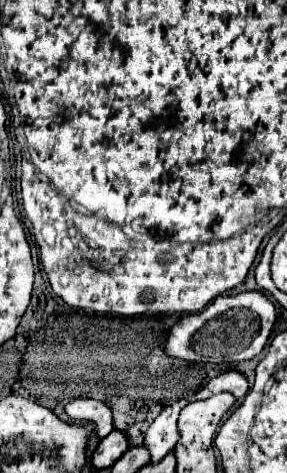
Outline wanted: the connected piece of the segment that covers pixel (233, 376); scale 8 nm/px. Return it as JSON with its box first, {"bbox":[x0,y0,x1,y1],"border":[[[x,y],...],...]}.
{"bbox":[193,369,249,399],"border":[[[229,369],[229,371],[221,373],[221,375],[217,375],[215,379],[211,379],[203,389],[199,389],[193,395],[193,399],[209,399],[209,397],[213,397],[215,393],[221,393],[221,391],[229,391],[237,399],[241,399],[241,397],[245,397],[247,387],[249,385],[247,385],[245,375],[239,373],[239,371],[235,371],[235,369]]]}

